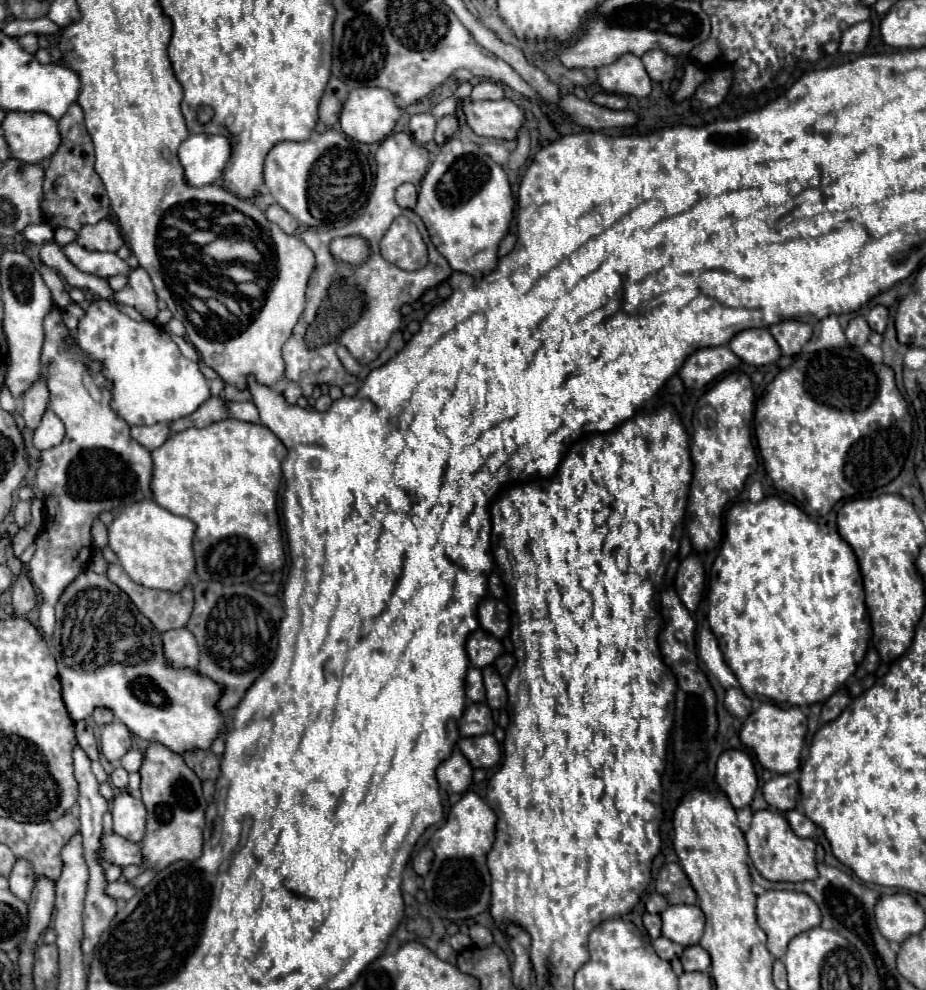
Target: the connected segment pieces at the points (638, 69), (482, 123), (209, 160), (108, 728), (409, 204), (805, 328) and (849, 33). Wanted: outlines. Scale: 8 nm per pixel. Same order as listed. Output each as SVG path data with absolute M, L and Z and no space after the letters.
M630 53L620 57L620 61L598 69L598 83L608 93L648 97L652 91L652 81L640 61L640 57L632 57Z
M510 99L500 101L462 101L468 127L488 139L516 139L524 123L524 113Z
M190 135L178 149L184 181L190 187L204 187L218 181L228 157L230 141L222 135Z
M118 719L104 725L100 731L102 753L106 755L106 759L110 763L118 763L118 759L130 749L130 743L132 743L132 735L130 735L128 727Z
M404 183L396 189L396 203L400 207L414 209L416 207L416 197L418 197L418 189L412 183Z
M780 321L776 325L770 325L768 331L780 345L782 355L798 355L812 335L812 327L798 321Z
M862 21L862 23L852 25L850 29L846 29L846 31L842 33L838 51L840 51L840 53L860 53L860 51L866 47L866 43L868 43L870 31L872 31L870 21Z

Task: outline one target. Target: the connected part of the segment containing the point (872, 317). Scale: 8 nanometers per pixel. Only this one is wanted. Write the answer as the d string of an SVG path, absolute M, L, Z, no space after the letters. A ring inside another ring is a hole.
M874 305L874 307L870 309L870 313L866 315L866 321L868 321L868 325L870 325L872 331L884 333L886 321L888 321L888 309L886 309L884 305Z

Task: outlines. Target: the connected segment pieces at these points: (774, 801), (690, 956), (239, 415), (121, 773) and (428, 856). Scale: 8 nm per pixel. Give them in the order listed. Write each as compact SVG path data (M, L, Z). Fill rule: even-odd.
M774 775L762 791L768 805L776 807L782 813L796 809L800 803L800 785L792 775Z
M692 945L692 947L684 949L682 965L684 965L684 971L708 971L710 969L710 957L700 945Z
M228 401L228 407L230 407L230 417L240 419L240 421L258 423L258 409L254 407L254 403L250 403L250 401L244 401L244 403Z
M116 767L116 769L112 771L112 775L110 775L110 781L112 781L114 787L126 789L126 785L128 785L128 773L126 773L122 767Z
M424 847L424 849L422 849L422 851L412 859L412 867L414 867L414 871L416 871L420 877L428 875L432 859L434 859L434 853L432 853L428 847Z

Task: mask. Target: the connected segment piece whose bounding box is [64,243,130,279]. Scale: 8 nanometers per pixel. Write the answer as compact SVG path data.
M68 243L64 247L64 255L72 265L76 265L84 273L92 273L96 277L108 279L114 275L128 275L130 267L126 261L122 261L116 253L96 253L86 251L76 243Z

